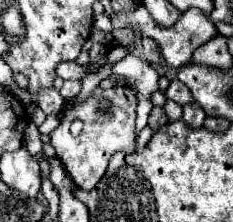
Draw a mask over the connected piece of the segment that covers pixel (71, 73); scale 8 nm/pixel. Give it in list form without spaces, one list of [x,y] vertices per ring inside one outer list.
[[[63,62],[57,66],[57,76],[63,80],[81,80],[87,74],[87,66],[77,62]]]

